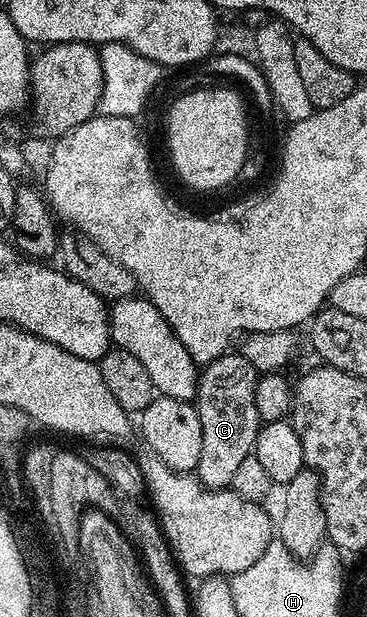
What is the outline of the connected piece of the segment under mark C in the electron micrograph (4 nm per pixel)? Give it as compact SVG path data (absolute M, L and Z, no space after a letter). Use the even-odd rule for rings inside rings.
M229 351L199 372L195 407L201 425L201 453L196 477L207 490L229 488L237 466L253 452L258 436L255 387L258 372L238 351Z

